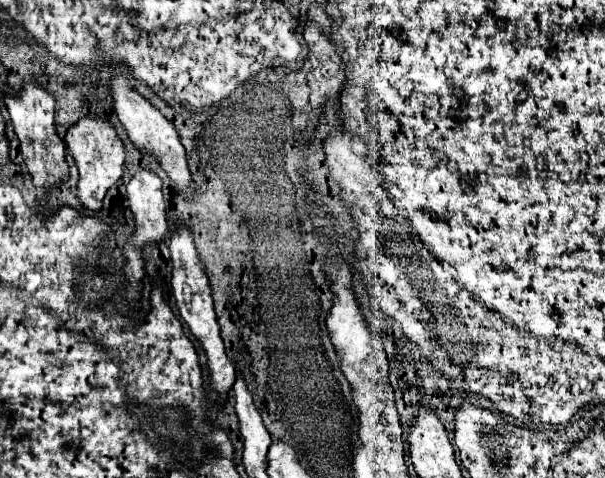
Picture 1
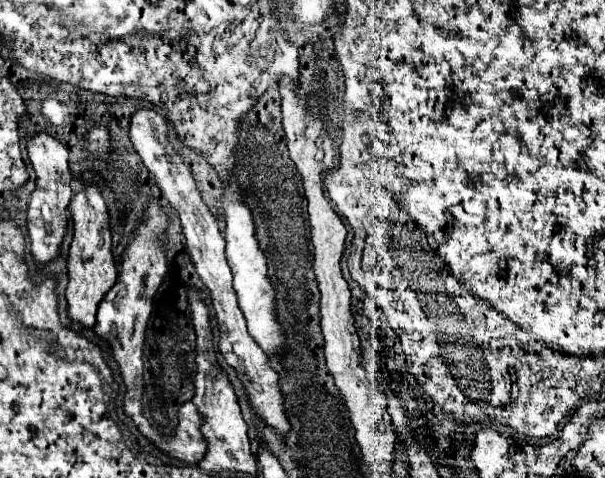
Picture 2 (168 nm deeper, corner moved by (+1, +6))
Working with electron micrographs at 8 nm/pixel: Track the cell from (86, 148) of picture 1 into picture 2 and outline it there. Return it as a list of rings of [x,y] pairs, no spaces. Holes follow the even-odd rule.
[[[90,184],[84,188],[84,192],[78,192],[70,204],[68,210],[74,220],[74,240],[68,250],[68,288],[66,288],[66,300],[68,300],[68,316],[82,326],[92,328],[96,322],[96,306],[100,298],[112,288],[116,282],[116,264],[112,258],[112,242],[110,242],[110,220],[108,220],[108,208],[104,204],[102,192],[96,184]]]

